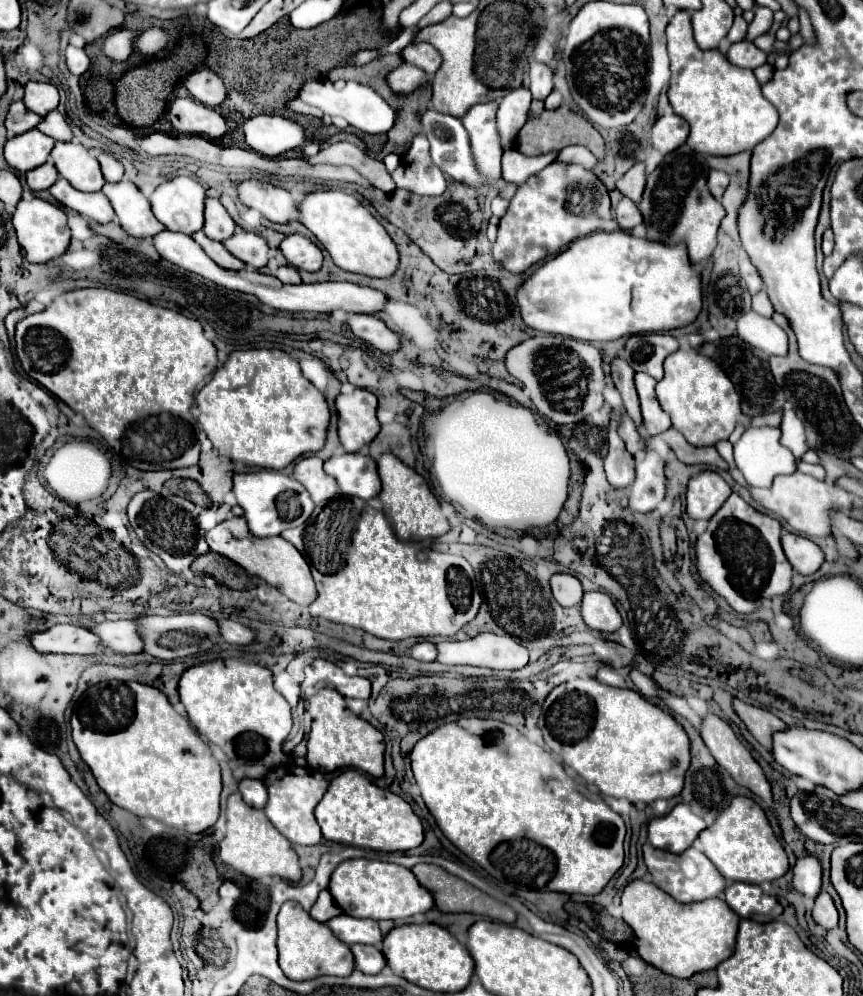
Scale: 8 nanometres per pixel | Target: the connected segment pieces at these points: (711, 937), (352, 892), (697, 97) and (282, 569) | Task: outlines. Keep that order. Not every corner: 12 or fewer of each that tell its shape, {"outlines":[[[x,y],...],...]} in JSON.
{"outlines":[[[632,880],[622,920],[638,954],[674,978],[734,952],[722,898],[680,904]],[[346,860],[328,886],[344,914],[396,920],[434,908],[398,864]],[[666,28],[668,98],[704,156],[752,150],[778,110],[754,72]],[[244,518],[206,534],[210,550],[298,604],[316,600],[302,554],[282,536],[256,538]]]}

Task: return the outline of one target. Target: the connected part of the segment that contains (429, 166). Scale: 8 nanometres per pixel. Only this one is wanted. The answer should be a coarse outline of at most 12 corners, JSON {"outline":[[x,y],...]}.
{"outline":[[424,134],[392,172],[398,188],[418,196],[446,190]]}

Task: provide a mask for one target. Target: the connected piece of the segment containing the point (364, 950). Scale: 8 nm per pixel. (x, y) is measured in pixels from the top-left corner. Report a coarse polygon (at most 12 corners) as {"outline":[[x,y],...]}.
{"outline":[[352,946],[356,968],[378,974],[386,958],[376,946]]}

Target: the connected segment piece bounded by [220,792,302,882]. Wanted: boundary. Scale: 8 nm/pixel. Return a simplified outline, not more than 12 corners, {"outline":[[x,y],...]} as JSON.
{"outline":[[228,798],[220,860],[248,878],[300,882],[292,844]]}

